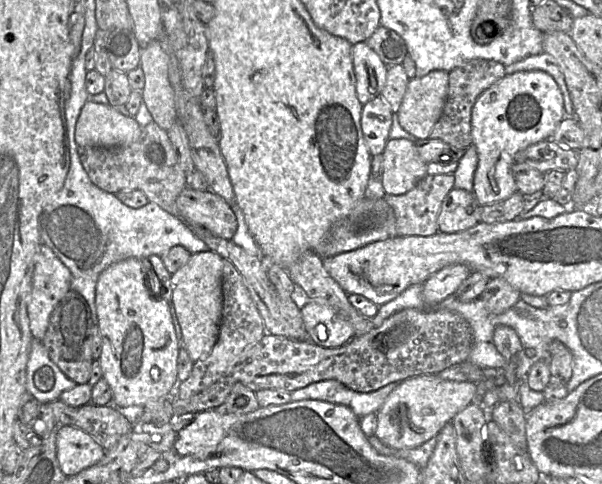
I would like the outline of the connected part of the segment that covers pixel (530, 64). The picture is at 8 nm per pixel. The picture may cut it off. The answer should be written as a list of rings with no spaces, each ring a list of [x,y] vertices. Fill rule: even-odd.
[[[543,52],[537,55],[531,55],[525,57],[520,61],[505,66],[506,75],[513,74],[519,71],[531,70],[545,71],[554,78],[563,95],[565,117],[574,117],[574,106],[570,99],[570,93],[566,84],[566,80],[557,61],[550,54]]]

